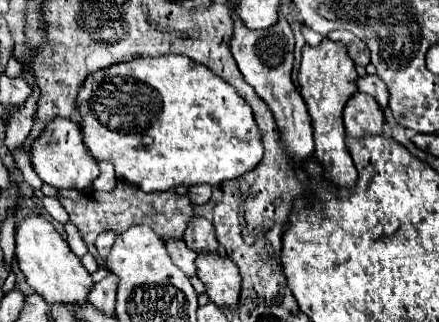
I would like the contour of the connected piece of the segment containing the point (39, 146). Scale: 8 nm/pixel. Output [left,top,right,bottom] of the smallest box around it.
[32,117,100,191]

